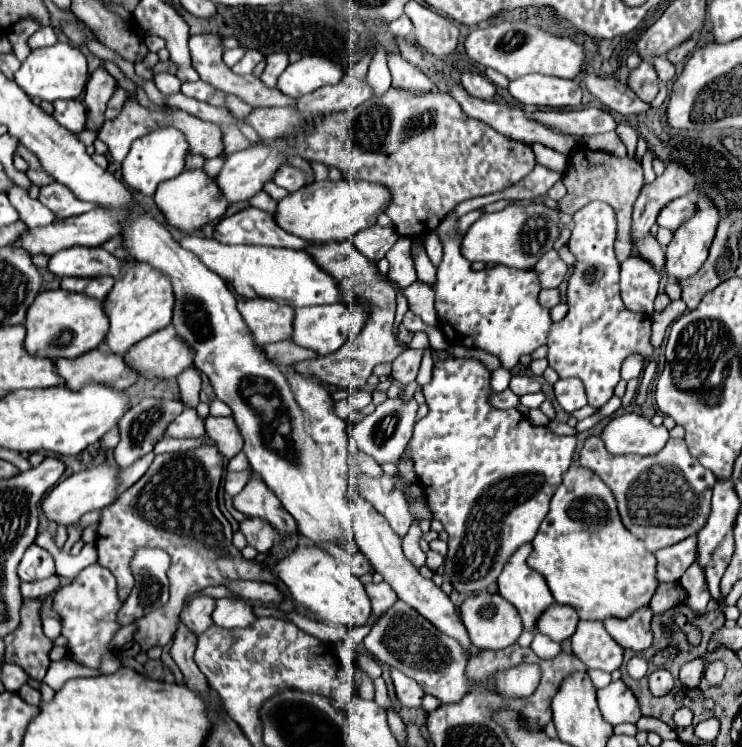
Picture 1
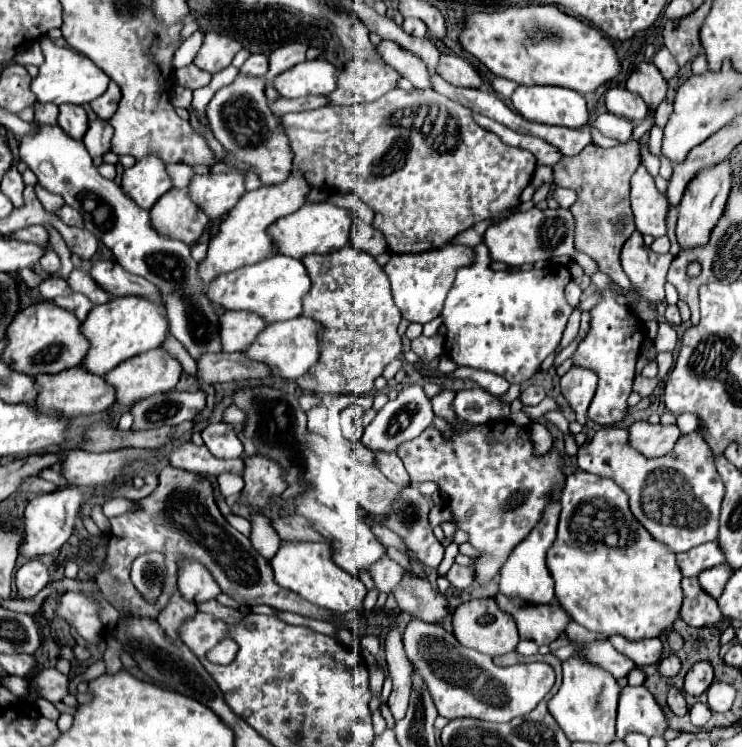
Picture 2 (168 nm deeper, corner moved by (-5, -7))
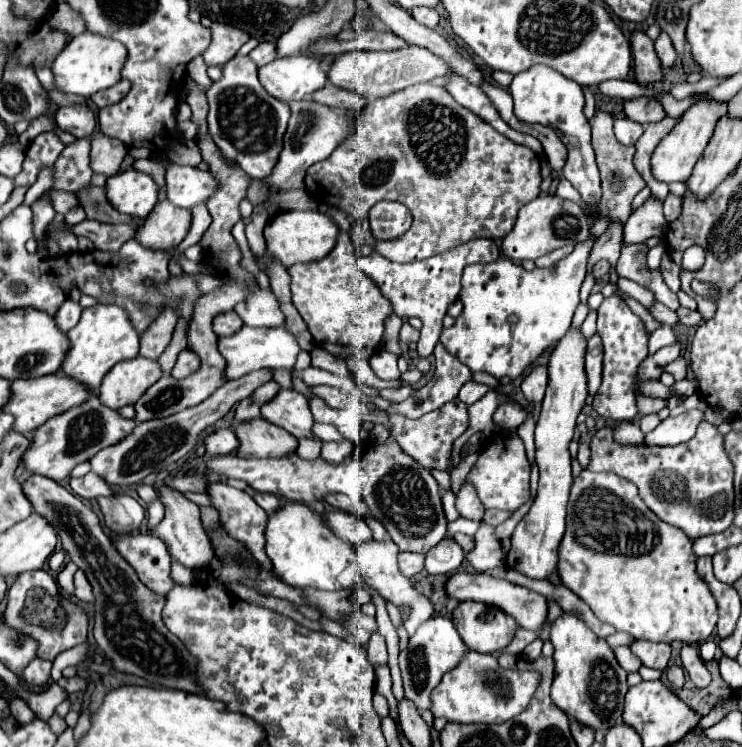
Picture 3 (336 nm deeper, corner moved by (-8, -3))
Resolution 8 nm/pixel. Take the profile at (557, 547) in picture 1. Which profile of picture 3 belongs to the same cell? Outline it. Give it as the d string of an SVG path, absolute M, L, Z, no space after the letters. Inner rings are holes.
M584 469L570 489L566 533L558 551L558 573L562 583L572 589L602 623L610 623L618 631L656 643L702 643L716 627L718 603L704 577L696 571L692 543L694 541L688 539L684 531L660 521L628 479L616 473L594 473Z

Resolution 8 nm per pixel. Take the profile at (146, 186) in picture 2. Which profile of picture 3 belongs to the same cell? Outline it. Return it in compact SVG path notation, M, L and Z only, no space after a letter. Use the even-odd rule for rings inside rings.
M122 171L106 179L108 201L126 215L146 219L158 201L158 185L142 171Z

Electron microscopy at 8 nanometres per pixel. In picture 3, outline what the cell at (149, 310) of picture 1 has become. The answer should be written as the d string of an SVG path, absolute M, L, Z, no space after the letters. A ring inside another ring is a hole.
M102 303L82 311L80 323L68 331L68 341L72 345L64 357L60 371L64 375L72 375L72 379L80 379L80 383L86 383L86 387L92 387L92 391L100 387L102 377L116 363L134 359L140 349L140 335L136 335L136 329L132 327L126 311L116 305L102 305Z

